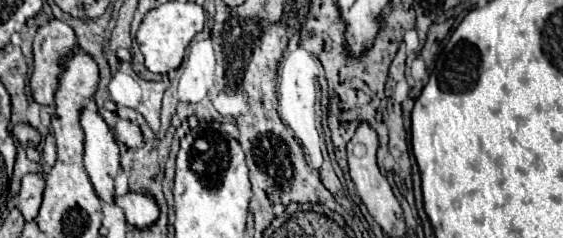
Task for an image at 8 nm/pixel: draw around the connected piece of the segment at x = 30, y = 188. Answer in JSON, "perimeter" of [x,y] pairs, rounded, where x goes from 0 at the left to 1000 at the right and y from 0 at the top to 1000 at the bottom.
{"perimeter":[[[48,731],[37,756],[37,807],[34,807],[34,891],[41,899],[44,924],[59,924],[69,891],[73,832],[80,798],[80,756],[73,731]]]}

